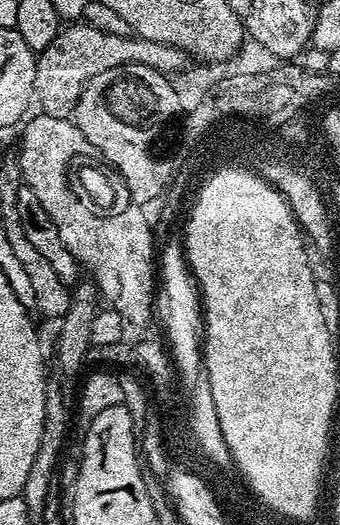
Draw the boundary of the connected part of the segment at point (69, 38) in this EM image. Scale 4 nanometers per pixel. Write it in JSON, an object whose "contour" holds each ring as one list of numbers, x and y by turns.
{"contour":[[75,21,60,29,51,44,44,51,38,52,35,60,33,99,37,107,39,103,38,110,42,114,71,119,84,85,97,73,103,73,105,69,136,63,149,65,149,69,157,69,161,72,182,72,188,66,187,62,189,62,187,52,179,47,152,39,105,33,101,29,93,29,87,23]]}

